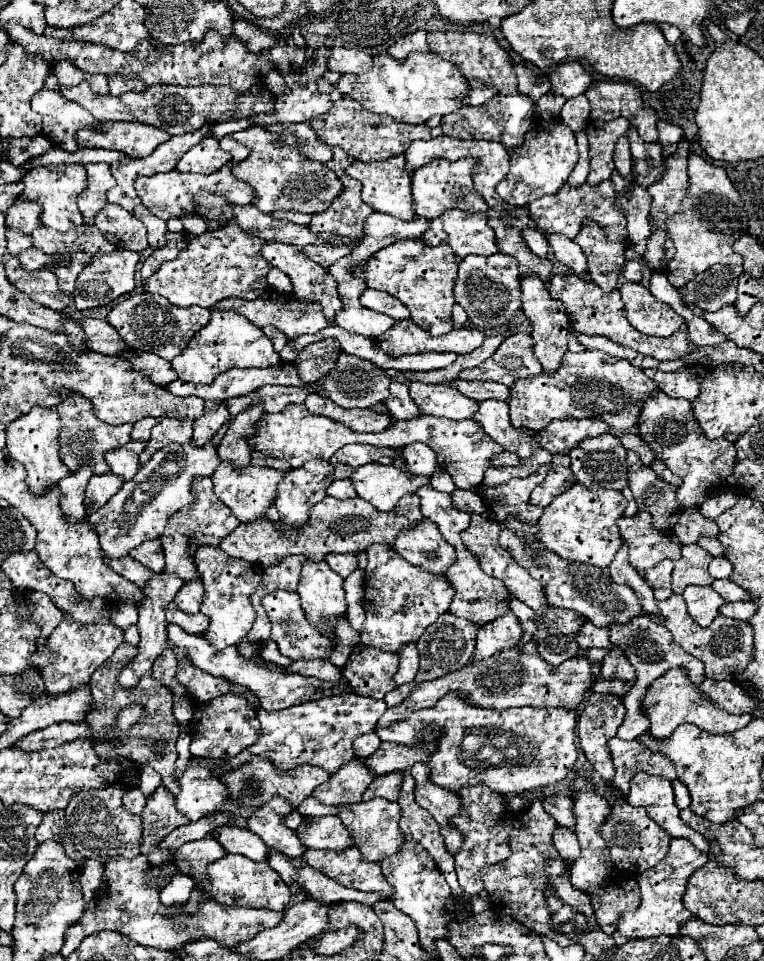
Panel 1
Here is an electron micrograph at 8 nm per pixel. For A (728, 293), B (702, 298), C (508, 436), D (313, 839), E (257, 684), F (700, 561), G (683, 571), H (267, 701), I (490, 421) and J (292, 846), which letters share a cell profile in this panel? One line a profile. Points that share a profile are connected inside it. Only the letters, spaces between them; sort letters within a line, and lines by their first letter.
A B
C I
D
E H
F G
J

